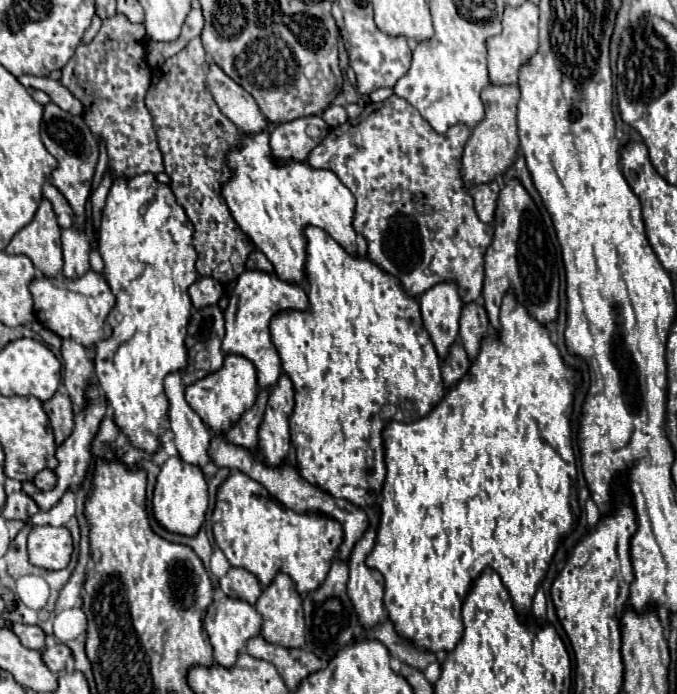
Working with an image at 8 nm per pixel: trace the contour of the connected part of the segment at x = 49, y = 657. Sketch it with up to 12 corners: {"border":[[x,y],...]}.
{"border":[[66,644],[42,650],[42,660],[50,672],[64,670],[72,654]]}

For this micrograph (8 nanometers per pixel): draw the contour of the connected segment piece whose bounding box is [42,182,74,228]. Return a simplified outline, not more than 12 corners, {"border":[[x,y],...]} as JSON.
{"border":[[50,182],[42,188],[60,228],[74,224],[68,200]]}

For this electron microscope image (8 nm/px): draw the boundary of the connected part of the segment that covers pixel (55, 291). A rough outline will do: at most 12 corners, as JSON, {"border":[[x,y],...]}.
{"border":[[92,270],[36,276],[36,320],[94,348],[110,332],[114,294]]}

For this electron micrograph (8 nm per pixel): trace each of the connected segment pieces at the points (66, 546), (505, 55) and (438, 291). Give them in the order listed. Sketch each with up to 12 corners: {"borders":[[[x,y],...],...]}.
{"borders":[[[34,526],[30,562],[62,570],[72,536],[64,526]],[[506,6],[488,40],[492,84],[516,84],[538,52],[538,8]],[[442,282],[420,296],[424,328],[442,360],[458,340],[462,300]]]}

